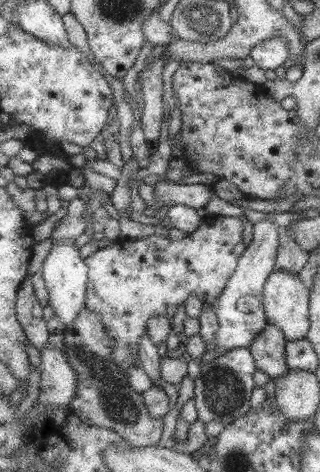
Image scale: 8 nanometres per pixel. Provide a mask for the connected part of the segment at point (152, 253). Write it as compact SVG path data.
M221 215L204 216L197 231L187 234L179 241L171 241L167 236L151 235L148 238L130 239L124 242L117 239L114 245L90 254L87 258L89 280L87 283L86 308L103 315L107 332L115 339L115 362L131 367L134 361L132 350L139 353L139 341L147 333L148 320L154 314L165 315L169 320L176 308L184 303L190 294L194 294L202 303L214 304L228 279L235 273L239 258L244 252L244 243L240 239L242 221L237 217Z

